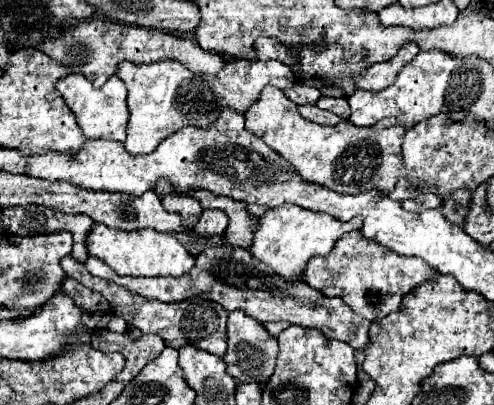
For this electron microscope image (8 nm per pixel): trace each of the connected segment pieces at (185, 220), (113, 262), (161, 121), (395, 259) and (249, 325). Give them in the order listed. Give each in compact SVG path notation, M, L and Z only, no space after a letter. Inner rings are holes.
M172 194L172 196L164 196L162 198L162 204L164 204L164 208L168 210L168 212L176 212L176 214L180 214L180 218L182 218L182 226L188 230L192 230L194 228L194 224L196 224L196 220L200 218L200 214L202 214L202 206L200 206L200 202L198 200L194 200L194 198L190 198L190 196L186 196L186 194Z
M94 224L94 228L88 232L86 244L90 256L100 258L120 276L182 276L194 266L194 258L174 236L160 234L156 230L122 232L102 224Z
M158 60L152 64L120 62L116 74L128 88L128 138L124 142L130 154L150 154L156 146L178 132L184 126L208 128L220 114L220 108L232 106L232 110L246 112L252 102L258 100L264 86L276 86L280 90L294 84L294 76L280 60L228 62L218 74L196 74L184 68L178 60Z
M360 232L344 234L328 256L314 256L302 272L302 280L324 296L338 296L358 316L374 322L390 312L396 312L404 294L432 276L434 270L420 258L408 258L392 252L390 248L364 238Z
M234 310L228 316L228 350L224 354L226 372L236 382L268 382L278 358L278 340L270 336L262 322L246 316L240 310Z

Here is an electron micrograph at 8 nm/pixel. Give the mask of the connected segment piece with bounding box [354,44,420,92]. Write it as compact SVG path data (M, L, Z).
M404 44L404 48L400 48L398 56L390 58L388 62L378 62L368 66L366 70L362 70L360 74L354 76L354 86L362 88L362 90L370 90L370 92L380 92L388 86L394 84L398 72L412 62L412 58L420 52L418 44Z

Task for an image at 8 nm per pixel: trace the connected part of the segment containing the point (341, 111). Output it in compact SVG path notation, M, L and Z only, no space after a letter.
M320 98L320 108L322 110L332 110L342 120L350 118L350 108L348 108L346 98Z

